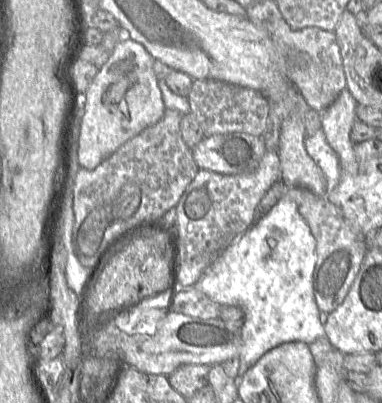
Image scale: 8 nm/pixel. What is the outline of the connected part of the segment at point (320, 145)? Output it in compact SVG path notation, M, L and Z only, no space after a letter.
M322 129L312 136L306 136L305 148L309 156L323 171L329 194L336 188L340 179L340 164L337 153L327 142Z

